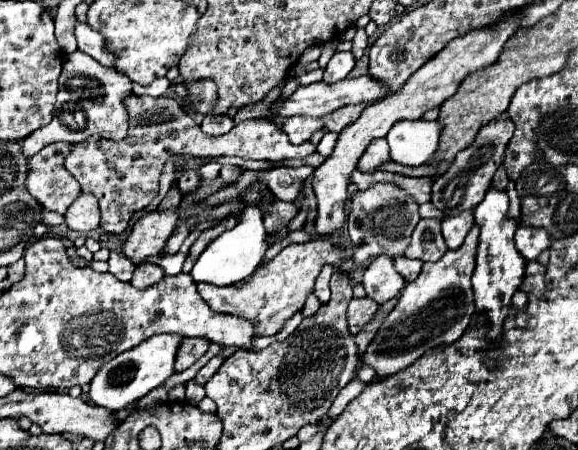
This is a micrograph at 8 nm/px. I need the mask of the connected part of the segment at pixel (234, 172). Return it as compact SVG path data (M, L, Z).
M223 165L221 167L221 173L219 173L219 177L223 179L223 183L225 185L233 185L239 177L241 177L241 173L243 173L245 169L241 169L241 167L231 167L231 165Z

